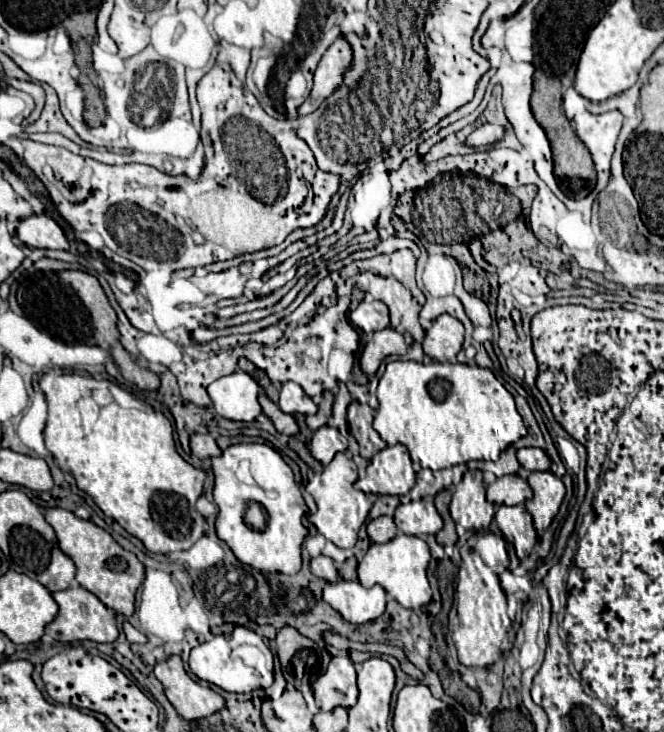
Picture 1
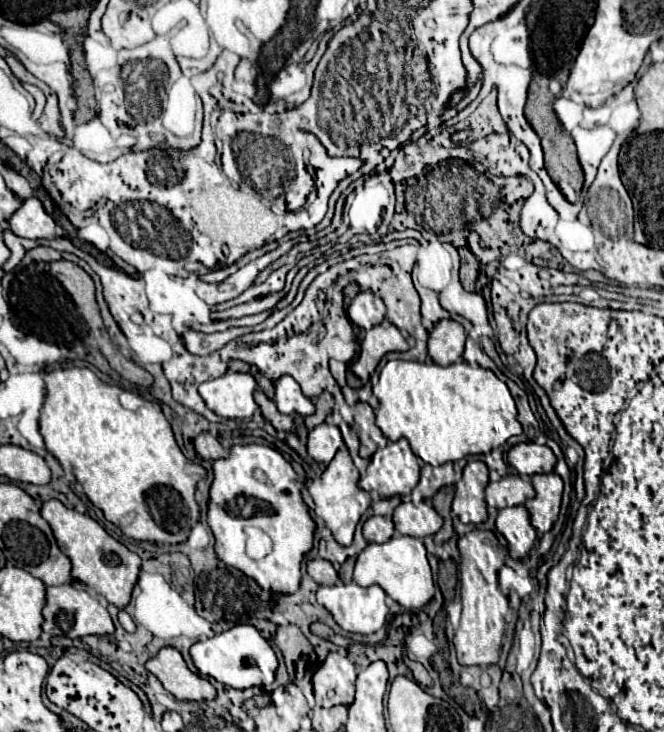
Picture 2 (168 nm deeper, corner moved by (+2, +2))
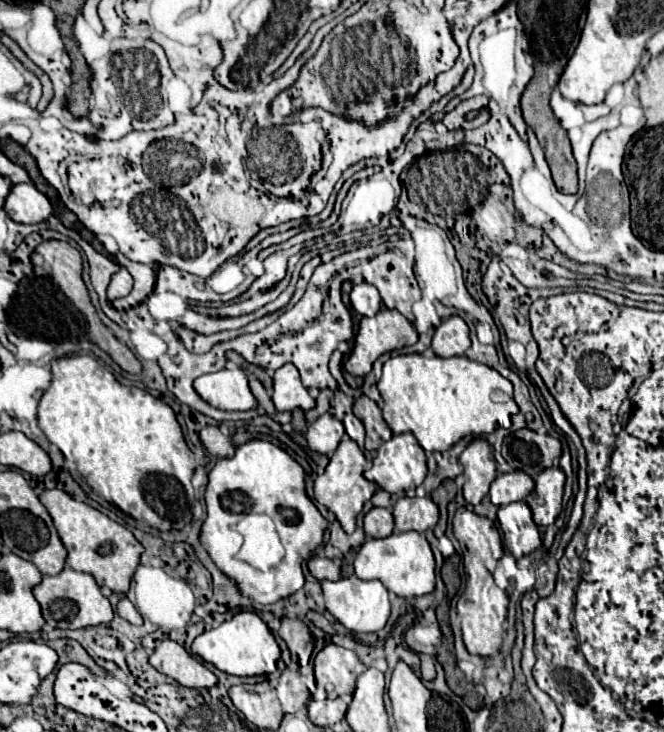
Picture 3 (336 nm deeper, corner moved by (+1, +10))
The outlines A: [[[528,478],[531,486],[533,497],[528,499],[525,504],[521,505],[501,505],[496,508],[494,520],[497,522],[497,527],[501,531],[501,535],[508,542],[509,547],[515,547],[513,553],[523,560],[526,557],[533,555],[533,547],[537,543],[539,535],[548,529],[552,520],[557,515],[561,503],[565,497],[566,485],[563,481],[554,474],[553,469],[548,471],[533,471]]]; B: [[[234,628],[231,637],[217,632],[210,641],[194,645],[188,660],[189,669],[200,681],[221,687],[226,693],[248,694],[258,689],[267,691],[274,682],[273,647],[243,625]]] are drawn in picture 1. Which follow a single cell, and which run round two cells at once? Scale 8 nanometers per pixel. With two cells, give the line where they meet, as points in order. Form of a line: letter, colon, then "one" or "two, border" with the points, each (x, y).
A: two, border (524, 504), (523, 506), (530, 515), (534, 529), (539, 534)
B: one

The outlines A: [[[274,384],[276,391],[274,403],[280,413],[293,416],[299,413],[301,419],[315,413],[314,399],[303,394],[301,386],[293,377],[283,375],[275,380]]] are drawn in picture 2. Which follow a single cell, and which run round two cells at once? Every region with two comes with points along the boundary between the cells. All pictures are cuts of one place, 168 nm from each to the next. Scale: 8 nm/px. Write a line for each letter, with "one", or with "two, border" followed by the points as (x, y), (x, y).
A: one

